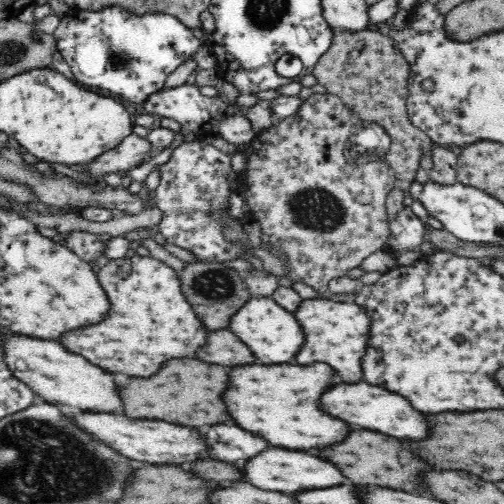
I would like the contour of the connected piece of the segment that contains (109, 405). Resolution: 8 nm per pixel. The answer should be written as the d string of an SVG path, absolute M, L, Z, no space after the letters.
M26 336L20 338L8 338L8 354L6 363L12 368L12 372L16 372L16 376L20 376L20 380L24 380L36 394L40 394L44 400L48 402L62 402L66 406L84 410L84 412L94 412L94 414L116 414L116 412L124 412L124 400L120 396L120 384L116 382L116 374L88 362L84 356L74 354L70 350L66 350L60 342L52 342L52 340L28 340Z

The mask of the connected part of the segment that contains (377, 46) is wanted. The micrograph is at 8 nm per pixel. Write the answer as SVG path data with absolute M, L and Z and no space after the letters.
M383 27L368 28L362 32L344 31L343 28L334 28L334 38L332 46L323 58L318 60L313 76L316 77L317 83L326 88L327 93L338 96L344 103L352 107L352 112L360 116L365 122L374 122L386 130L390 136L391 145L382 158L385 163L395 172L400 182L412 182L416 178L416 172L420 168L421 156L434 147L431 138L415 128L409 119L407 105L405 104L408 96L405 87L409 83L412 75L412 66L408 59L404 57L402 49L394 43L394 40L388 36Z

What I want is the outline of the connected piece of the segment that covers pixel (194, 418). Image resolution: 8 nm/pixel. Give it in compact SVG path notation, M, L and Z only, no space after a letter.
M172 360L172 364L168 364L160 376L132 378L130 384L124 386L124 400L128 400L128 416L136 418L158 418L192 426L232 426L234 418L224 402L224 392L228 386L230 374L220 364L206 364L200 360Z

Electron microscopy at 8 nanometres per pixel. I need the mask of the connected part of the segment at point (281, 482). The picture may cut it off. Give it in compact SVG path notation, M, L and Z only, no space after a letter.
M270 448L268 452L262 452L260 456L252 458L246 468L246 476L250 476L252 484L258 488L278 490L278 492L302 492L302 490L314 490L314 488L328 488L344 482L344 472L330 460L306 454L306 452L294 452L288 448Z

